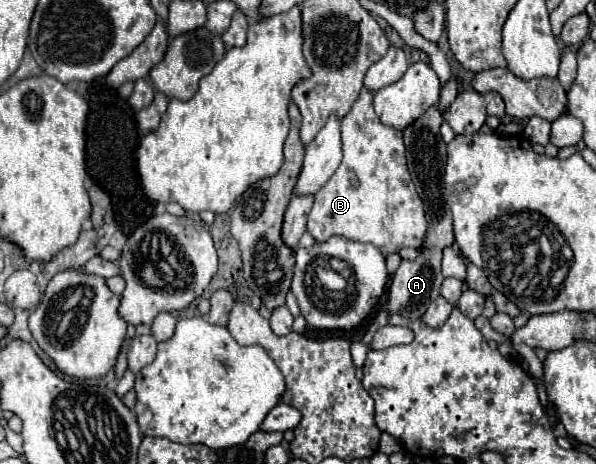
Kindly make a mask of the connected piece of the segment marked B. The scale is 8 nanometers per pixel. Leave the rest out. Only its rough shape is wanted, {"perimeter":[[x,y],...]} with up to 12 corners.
{"perimeter":[[359,93],[343,161],[315,193],[307,231],[421,247],[423,201],[403,133]]}

